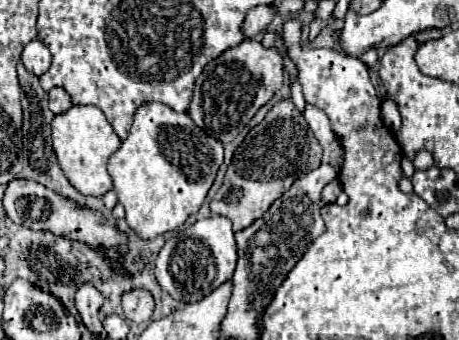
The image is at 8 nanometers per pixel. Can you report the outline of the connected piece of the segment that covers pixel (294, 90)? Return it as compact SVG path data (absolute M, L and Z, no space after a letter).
M295 78L295 82L291 84L291 100L293 100L293 104L303 112L303 108L305 108L305 98L303 98L301 84L299 84L299 80L297 80L297 78Z

